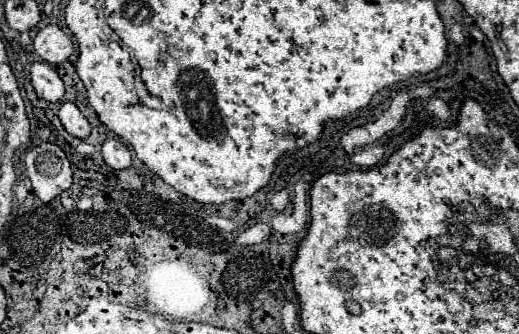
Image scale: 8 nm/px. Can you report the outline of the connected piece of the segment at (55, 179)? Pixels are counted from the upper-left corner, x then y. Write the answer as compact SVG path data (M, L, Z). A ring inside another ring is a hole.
M42 142L26 152L24 158L32 188L42 202L54 200L72 186L72 168L64 150L52 142Z

